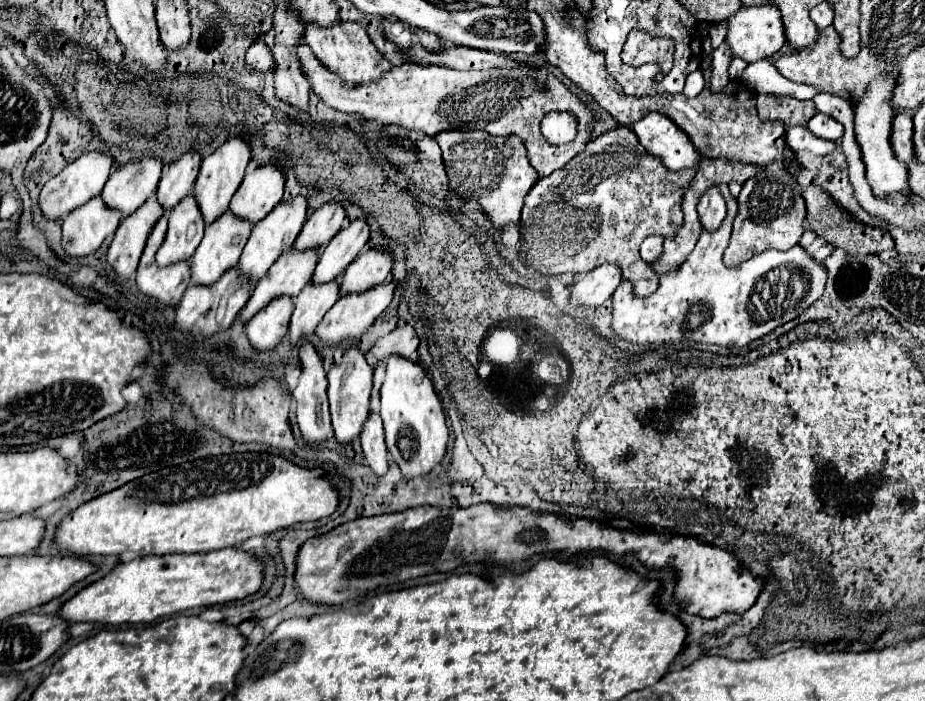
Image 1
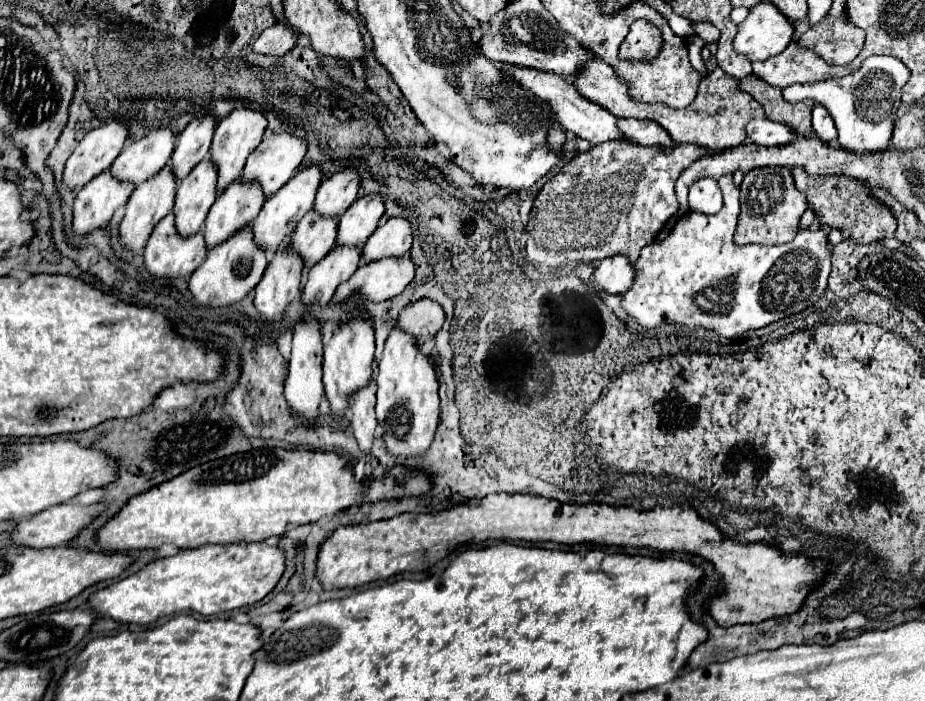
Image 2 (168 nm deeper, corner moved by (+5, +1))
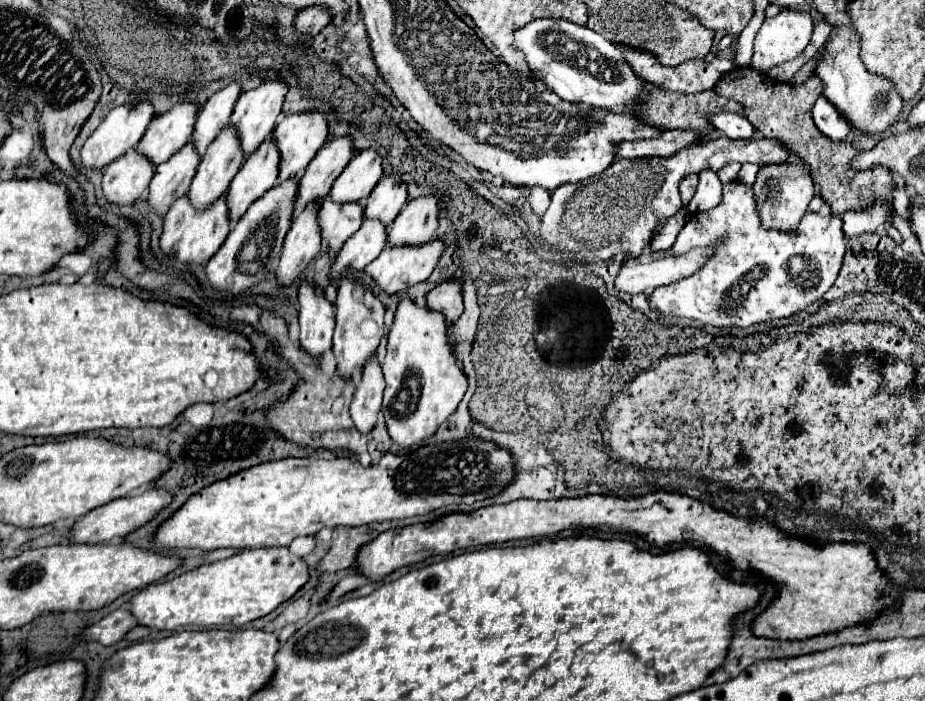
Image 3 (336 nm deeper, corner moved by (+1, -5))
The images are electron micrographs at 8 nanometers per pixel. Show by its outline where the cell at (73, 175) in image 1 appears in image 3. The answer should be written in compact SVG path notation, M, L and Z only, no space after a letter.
M148 102L138 104L138 106L130 106L130 108L128 106L116 106L104 118L104 122L92 132L92 136L86 140L86 144L82 146L82 152L80 152L82 166L84 168L100 168L102 170L110 162L114 162L116 158L126 154L130 148L134 148L140 142L146 126L148 126L148 122L152 118L154 118L154 110L152 110L152 106Z

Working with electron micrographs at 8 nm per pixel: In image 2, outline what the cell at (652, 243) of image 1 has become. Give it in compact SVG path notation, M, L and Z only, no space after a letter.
M722 176L718 184L724 194L724 206L718 214L706 216L698 212L686 212L680 216L664 242L652 242L642 248L642 254L636 260L638 276L632 288L622 294L624 310L632 318L636 318L642 328L656 328L664 322L672 322L686 328L714 330L724 338L736 338L748 330L756 330L780 318L798 314L816 304L818 298L824 294L830 274L830 250L826 230L822 226L804 228L788 244L736 246L734 232L740 216L740 188L734 184L732 176Z

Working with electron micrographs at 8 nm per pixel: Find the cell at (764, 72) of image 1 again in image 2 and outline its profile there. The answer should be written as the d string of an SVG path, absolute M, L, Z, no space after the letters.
M870 56L862 62L862 66L834 80L822 80L812 84L794 84L784 88L784 98L790 102L798 102L802 98L812 98L814 102L828 108L830 116L838 128L838 142L842 148L866 154L876 150L886 150L894 130L894 116L900 108L900 90L908 82L908 68L894 56Z

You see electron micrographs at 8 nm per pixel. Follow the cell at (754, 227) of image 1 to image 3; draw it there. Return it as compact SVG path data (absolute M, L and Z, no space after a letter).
M764 164L758 172L754 182L754 196L756 196L756 210L764 230L782 230L782 232L796 232L800 226L802 216L810 200L814 198L814 182L810 178L808 168L804 170L802 164Z

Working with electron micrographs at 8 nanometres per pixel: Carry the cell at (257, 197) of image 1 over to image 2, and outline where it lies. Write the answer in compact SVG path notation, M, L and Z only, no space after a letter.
M266 134L248 156L242 180L258 180L264 194L272 196L296 174L306 150L308 142L296 134Z

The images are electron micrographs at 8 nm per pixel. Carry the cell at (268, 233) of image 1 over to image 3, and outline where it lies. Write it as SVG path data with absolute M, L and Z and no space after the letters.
M336 138L332 142L326 142L322 150L314 156L310 166L306 168L304 176L298 182L296 198L292 202L294 212L298 208L306 208L312 202L324 200L334 184L334 180L340 176L344 166L352 158L352 140L350 138Z

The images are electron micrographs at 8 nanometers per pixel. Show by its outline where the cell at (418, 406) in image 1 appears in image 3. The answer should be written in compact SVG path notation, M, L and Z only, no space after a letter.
M408 298L398 304L382 370L386 378L382 412L388 434L400 448L410 448L434 436L438 426L456 410L468 388L466 376L456 366L450 350L446 320L442 314L426 310L426 306L416 306Z

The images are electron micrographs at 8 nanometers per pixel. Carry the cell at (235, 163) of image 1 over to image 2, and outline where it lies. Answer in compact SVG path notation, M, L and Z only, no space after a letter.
M246 106L234 108L226 118L220 120L220 124L214 132L212 148L210 148L210 158L218 166L218 194L222 194L226 184L232 184L242 174L248 154L262 142L266 124L268 124L266 114L262 110L254 110L254 108L246 108Z

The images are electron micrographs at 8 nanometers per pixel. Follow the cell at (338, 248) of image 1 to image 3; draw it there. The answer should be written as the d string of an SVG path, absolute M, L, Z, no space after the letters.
M392 176L382 178L364 204L366 220L380 220L384 226L390 226L406 204L406 186L398 184Z

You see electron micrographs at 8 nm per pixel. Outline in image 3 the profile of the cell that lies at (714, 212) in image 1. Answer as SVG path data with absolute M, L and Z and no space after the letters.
M702 170L698 176L700 176L698 190L688 204L688 210L692 214L712 210L722 202L722 182L720 182L718 174L712 170Z

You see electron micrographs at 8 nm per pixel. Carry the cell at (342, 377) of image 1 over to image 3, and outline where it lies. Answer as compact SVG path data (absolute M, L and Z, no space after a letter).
M342 278L336 298L336 332L334 332L334 356L336 356L336 370L342 378L354 378L356 372L362 372L364 364L374 356L380 340L384 336L384 306L382 302L364 286L360 286L354 278Z

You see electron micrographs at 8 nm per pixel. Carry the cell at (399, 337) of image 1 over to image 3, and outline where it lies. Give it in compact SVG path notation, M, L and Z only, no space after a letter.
M446 280L434 290L430 290L426 294L426 306L434 312L440 312L448 324L454 324L464 310L462 296L460 296L460 282Z

